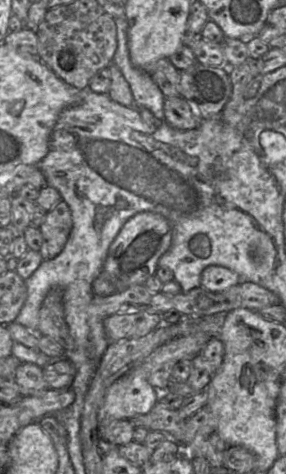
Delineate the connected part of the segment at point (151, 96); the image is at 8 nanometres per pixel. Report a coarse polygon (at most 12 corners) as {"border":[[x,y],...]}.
{"border":[[119,17],[113,63],[128,82],[134,107],[164,119],[164,95],[130,60],[126,17]]}

